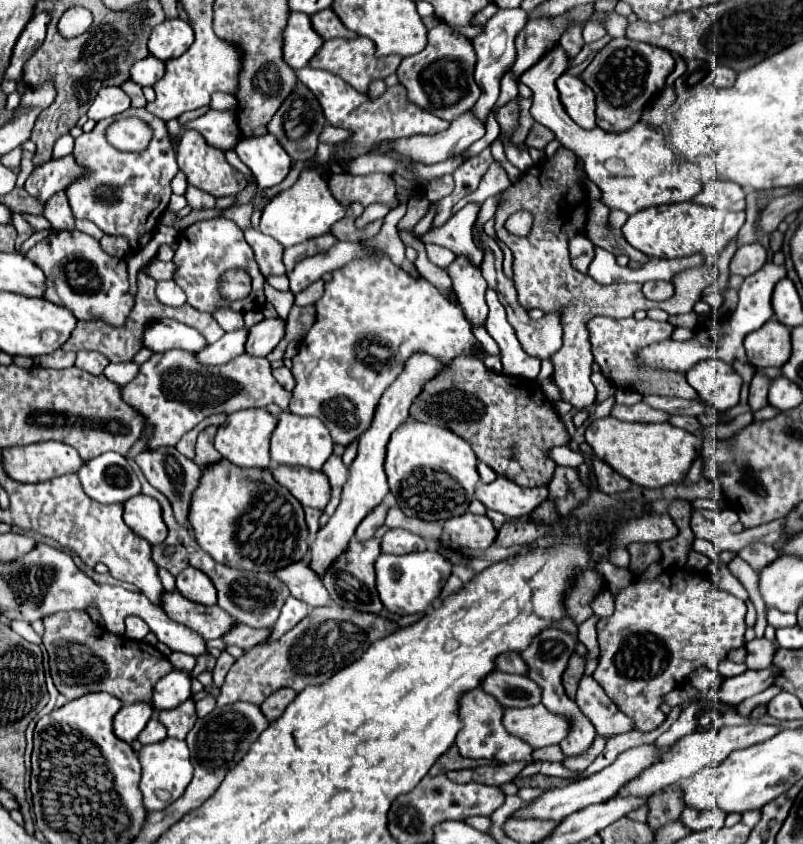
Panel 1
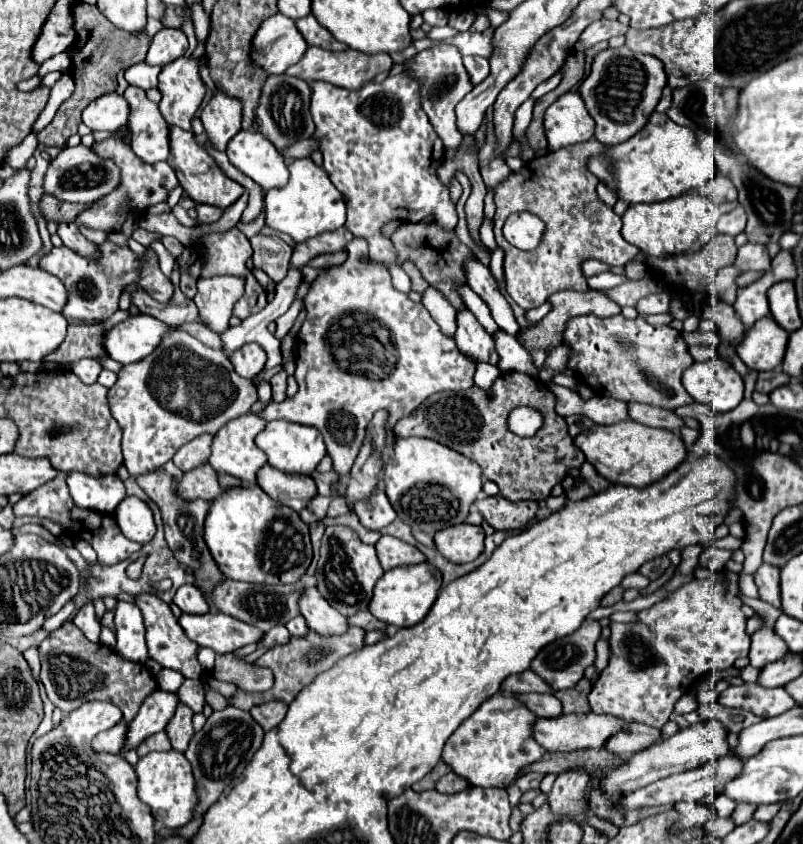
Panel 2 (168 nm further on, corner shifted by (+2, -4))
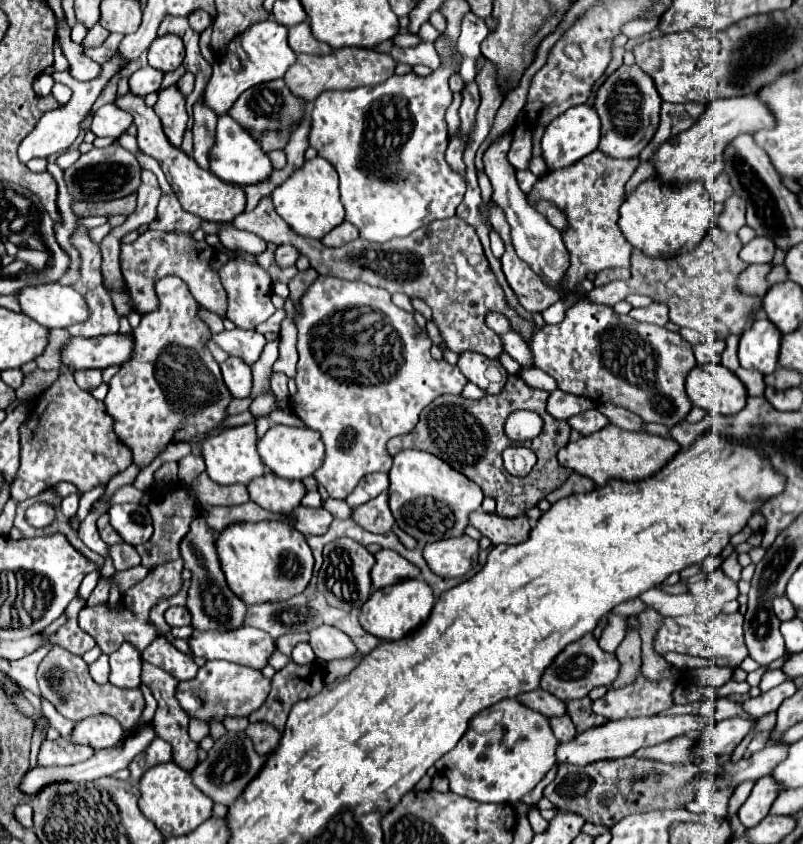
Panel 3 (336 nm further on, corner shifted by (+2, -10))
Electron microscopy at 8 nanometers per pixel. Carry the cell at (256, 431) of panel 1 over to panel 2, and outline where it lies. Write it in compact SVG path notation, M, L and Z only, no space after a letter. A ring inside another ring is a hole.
M244 414L232 422L228 422L226 426L222 426L216 434L214 434L214 442L212 442L212 456L210 456L210 464L218 474L230 474L240 478L246 484L256 484L256 472L266 464L264 452L254 444L254 438L258 432L262 432L266 426L266 422L254 414Z

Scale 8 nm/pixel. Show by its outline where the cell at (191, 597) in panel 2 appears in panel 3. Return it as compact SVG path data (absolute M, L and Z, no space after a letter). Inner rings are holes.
M170 606L164 616L170 626L190 626L192 624L192 616L186 606Z

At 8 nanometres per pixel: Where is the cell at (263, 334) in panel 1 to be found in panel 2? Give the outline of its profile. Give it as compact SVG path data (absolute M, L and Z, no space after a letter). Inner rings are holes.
M244 344L240 350L236 350L236 354L230 356L230 362L236 374L252 380L258 372L264 370L266 352L258 344Z

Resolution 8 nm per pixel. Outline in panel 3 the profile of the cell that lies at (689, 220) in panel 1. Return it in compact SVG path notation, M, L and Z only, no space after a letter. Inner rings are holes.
M650 178L624 200L618 226L634 248L642 250L646 256L658 258L662 254L674 256L692 252L708 234L712 218L712 200L704 190L704 184L690 182L686 186L666 186L658 184L656 178Z

